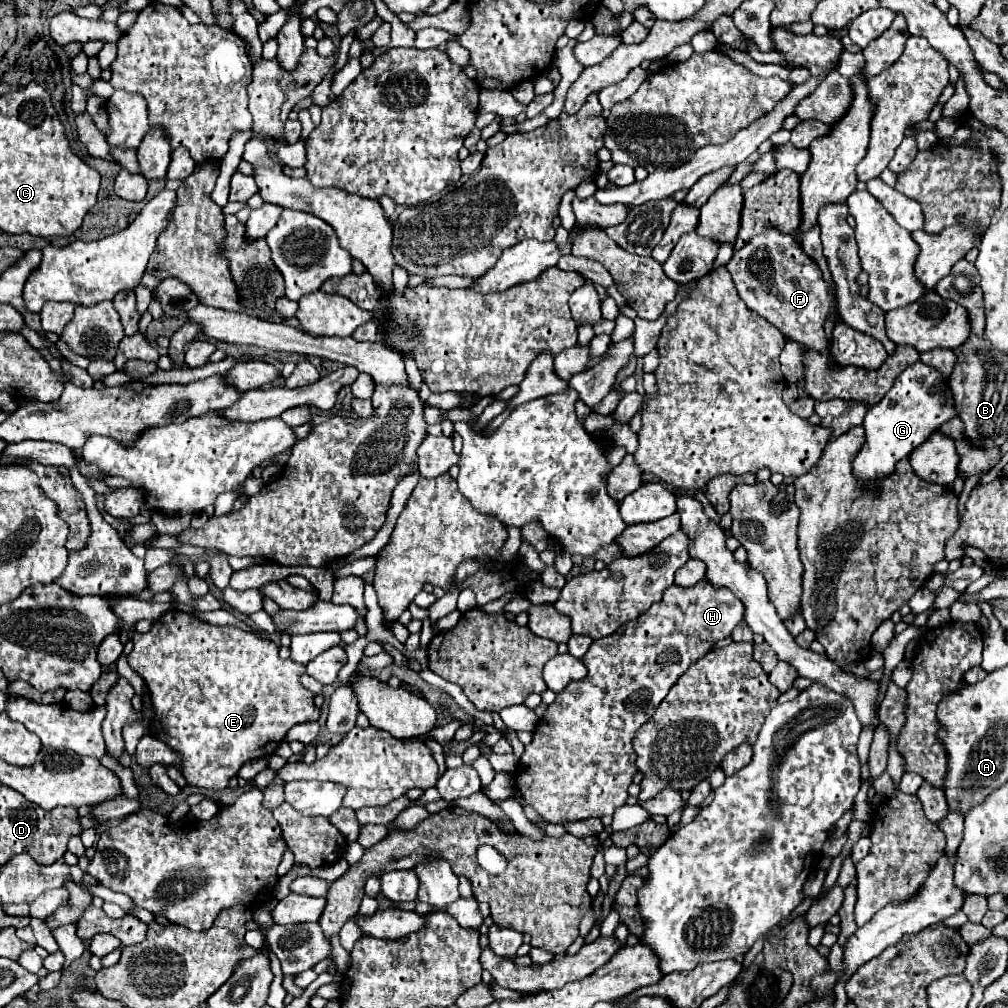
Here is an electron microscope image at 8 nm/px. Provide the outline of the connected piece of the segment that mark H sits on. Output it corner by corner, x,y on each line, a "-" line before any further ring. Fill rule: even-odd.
700,581
690,589
678,589
672,585
664,593
662,603
652,605
642,617
626,623
624,631
618,629
616,635
594,641
582,659
588,669
588,677
570,683
556,695
556,701
548,705
548,711
536,727
532,743
526,745
526,751
520,757
514,779
522,805
530,805
536,815
548,823
604,817
622,807
628,797
632,777
638,773
636,753
632,749
636,729
654,715
670,687
690,667
690,663
704,657
716,641
732,633
732,629
742,621
742,613
742,603
728,589
714,589
708,581

